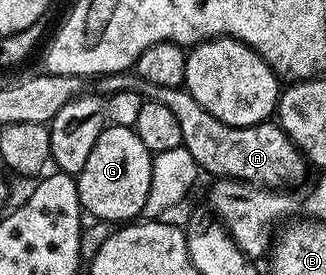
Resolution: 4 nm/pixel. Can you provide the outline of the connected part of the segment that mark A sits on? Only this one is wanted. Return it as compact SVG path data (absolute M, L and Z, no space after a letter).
M143 83L142 94L148 100L165 105L173 117L181 121L183 148L190 153L196 168L205 170L211 177L239 179L243 183L254 183L268 189L295 189L307 175L309 164L302 151L296 147L279 126L268 121L252 127L230 127L213 117L183 87L158 87Z

